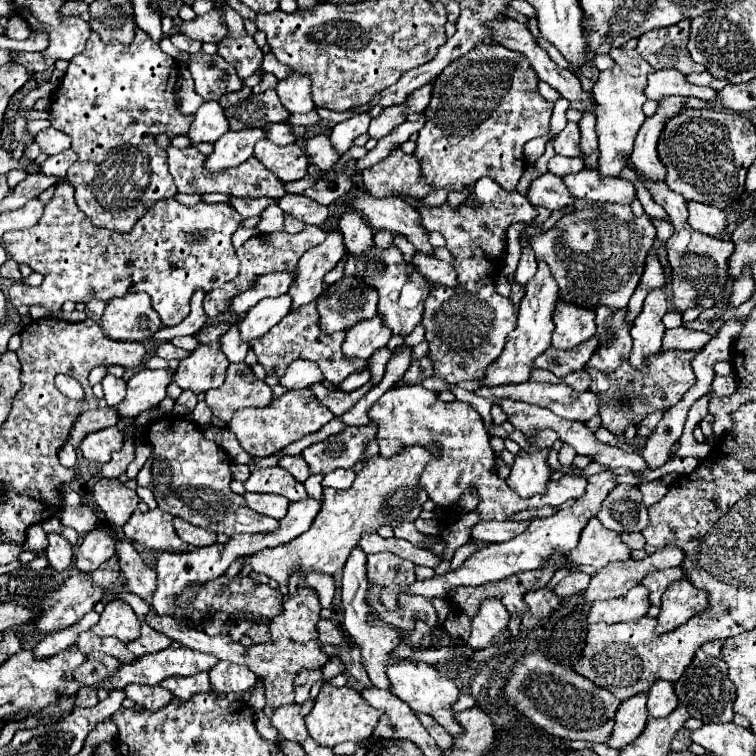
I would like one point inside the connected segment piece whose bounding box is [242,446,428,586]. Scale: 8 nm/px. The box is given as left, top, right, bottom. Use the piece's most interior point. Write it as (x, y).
(385, 491)

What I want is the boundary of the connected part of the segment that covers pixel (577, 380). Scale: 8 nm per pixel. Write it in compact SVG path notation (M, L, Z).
M578 370L576 374L568 374L564 378L564 382L574 388L574 394L580 394L580 392L588 390L588 386L590 386L590 374L586 370Z

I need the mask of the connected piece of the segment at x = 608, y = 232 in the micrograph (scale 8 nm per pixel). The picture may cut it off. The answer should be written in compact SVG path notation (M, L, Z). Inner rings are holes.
M574 198L574 210L564 214L554 228L532 236L522 234L520 238L534 250L536 260L550 266L562 302L588 310L598 306L622 310L644 274L646 258L654 248L656 226L648 214L634 216L630 204L594 204Z

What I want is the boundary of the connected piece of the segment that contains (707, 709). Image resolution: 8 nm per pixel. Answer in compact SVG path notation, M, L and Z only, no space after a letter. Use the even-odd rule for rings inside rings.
M698 650L674 688L676 688L676 696L678 696L680 704L688 706L688 712L692 718L702 720L704 724L730 722L734 718L732 706L736 700L736 692L734 692L732 680L728 678L728 666L724 664L722 658L712 658L712 656L704 654L702 650Z

